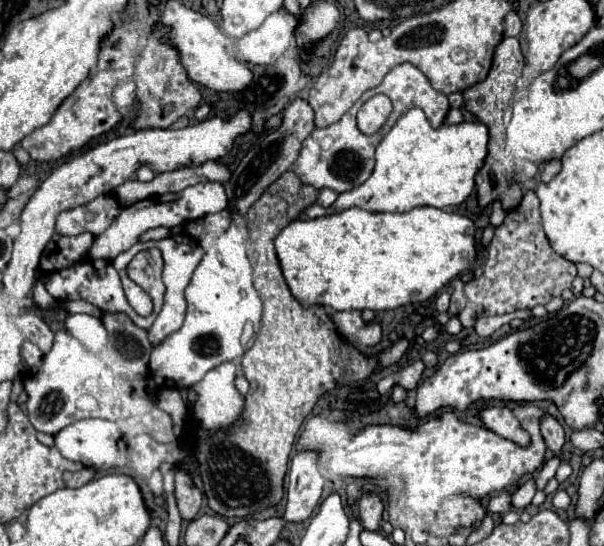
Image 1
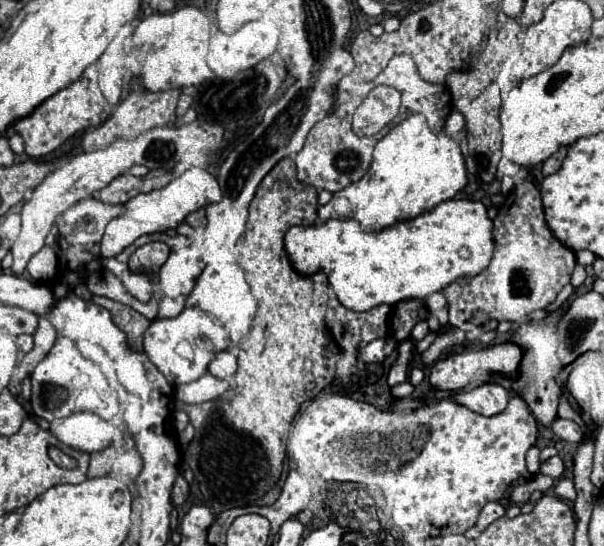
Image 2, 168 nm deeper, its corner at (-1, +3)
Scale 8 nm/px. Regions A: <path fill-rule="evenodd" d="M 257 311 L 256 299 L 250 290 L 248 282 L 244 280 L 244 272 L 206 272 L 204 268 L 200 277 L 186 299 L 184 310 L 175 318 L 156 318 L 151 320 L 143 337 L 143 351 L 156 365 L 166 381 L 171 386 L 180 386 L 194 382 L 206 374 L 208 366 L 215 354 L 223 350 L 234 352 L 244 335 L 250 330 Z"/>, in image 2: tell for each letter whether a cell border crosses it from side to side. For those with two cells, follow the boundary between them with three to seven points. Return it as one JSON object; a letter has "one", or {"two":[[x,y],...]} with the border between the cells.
{"A":"one"}

